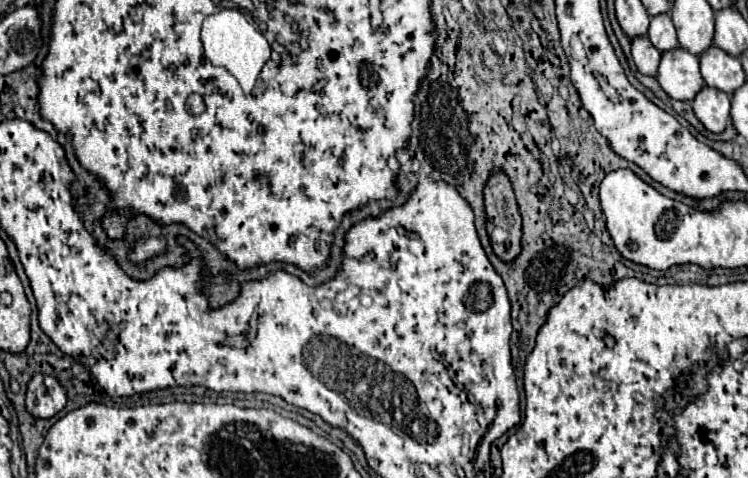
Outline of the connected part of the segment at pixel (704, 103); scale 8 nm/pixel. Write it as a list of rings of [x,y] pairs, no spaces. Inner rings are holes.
[[[702,86],[692,100],[694,114],[710,132],[722,132],[730,124],[730,96],[722,90]]]

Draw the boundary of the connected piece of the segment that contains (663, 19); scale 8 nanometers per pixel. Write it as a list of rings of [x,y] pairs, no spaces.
[[[658,14],[650,18],[650,28],[648,28],[648,38],[652,40],[652,44],[664,52],[664,50],[672,50],[678,46],[678,38],[676,38],[676,30],[674,24],[670,20],[668,14]]]

